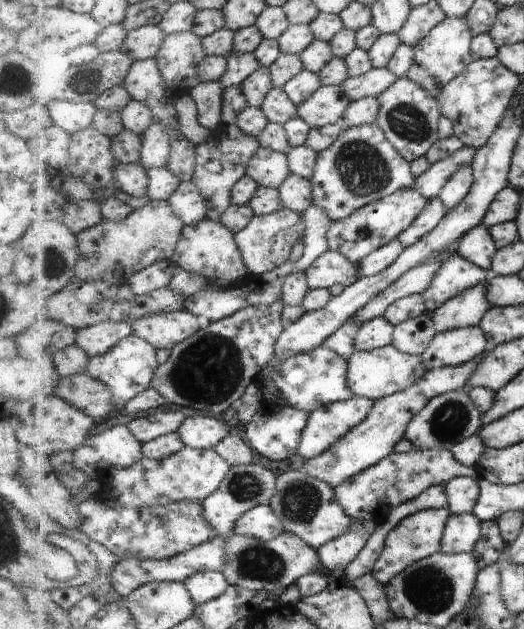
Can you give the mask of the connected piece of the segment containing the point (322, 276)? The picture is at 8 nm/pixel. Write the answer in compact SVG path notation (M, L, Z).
M333 249L318 258L317 262L306 270L306 273L312 289L333 288L335 284L348 287L365 276L361 264L354 263Z

